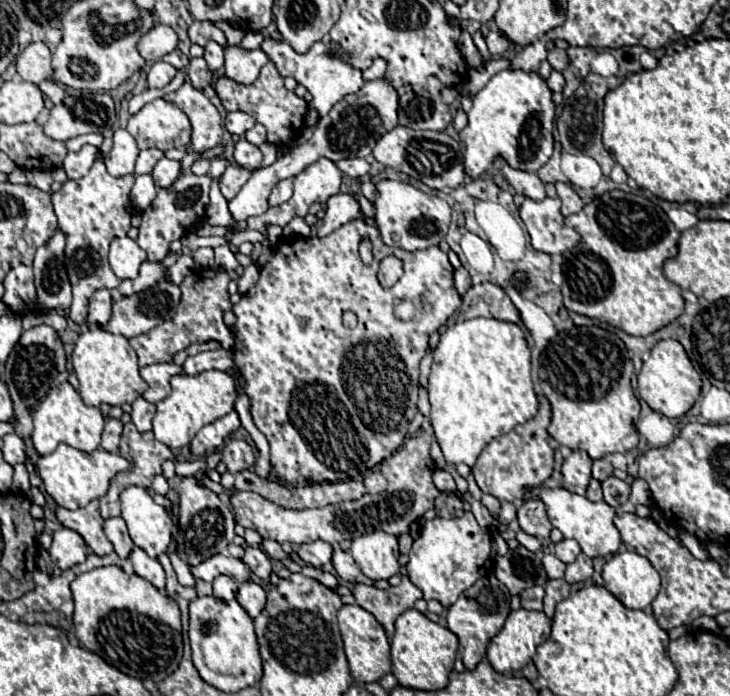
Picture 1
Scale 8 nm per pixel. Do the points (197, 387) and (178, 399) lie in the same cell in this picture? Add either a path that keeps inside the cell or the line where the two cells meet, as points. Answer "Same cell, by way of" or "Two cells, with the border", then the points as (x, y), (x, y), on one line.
Same cell, by way of (187, 393)

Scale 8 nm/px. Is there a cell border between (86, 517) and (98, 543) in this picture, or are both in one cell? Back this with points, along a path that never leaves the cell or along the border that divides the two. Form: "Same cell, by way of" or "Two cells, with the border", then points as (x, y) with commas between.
Same cell, by way of (93, 530)

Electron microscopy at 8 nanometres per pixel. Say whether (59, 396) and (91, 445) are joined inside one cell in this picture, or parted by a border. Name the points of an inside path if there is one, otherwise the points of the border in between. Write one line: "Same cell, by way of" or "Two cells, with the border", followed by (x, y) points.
Same cell, by way of (65, 419), (74, 441)

